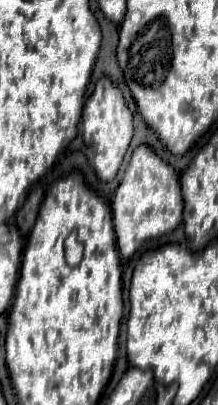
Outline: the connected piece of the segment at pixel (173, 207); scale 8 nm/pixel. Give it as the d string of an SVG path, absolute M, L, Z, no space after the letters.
M140 144L132 152L124 178L120 180L112 200L116 244L122 258L128 260L140 248L142 242L172 232L182 222L182 208L184 202L180 194L178 174L148 144Z

